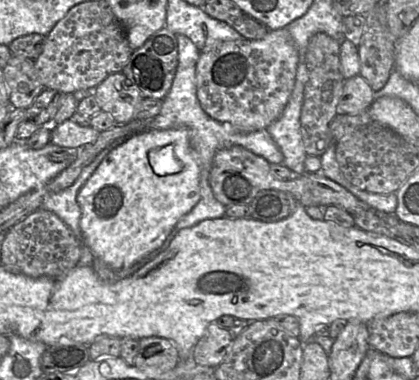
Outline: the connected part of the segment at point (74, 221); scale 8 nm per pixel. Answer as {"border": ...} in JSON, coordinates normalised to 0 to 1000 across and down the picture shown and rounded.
{"border":[[[303,353],[267,374],[260,384],[251,387],[251,392],[243,395],[212,434],[196,445],[189,463],[165,492],[136,508],[115,508],[105,518],[95,547],[134,563],[174,608],[189,637],[189,645],[198,645],[198,650],[205,655],[215,653],[205,639],[191,603],[193,545],[184,532],[186,505],[191,495],[208,479],[212,466],[234,442],[258,403],[296,376],[317,355],[322,353]]]}

